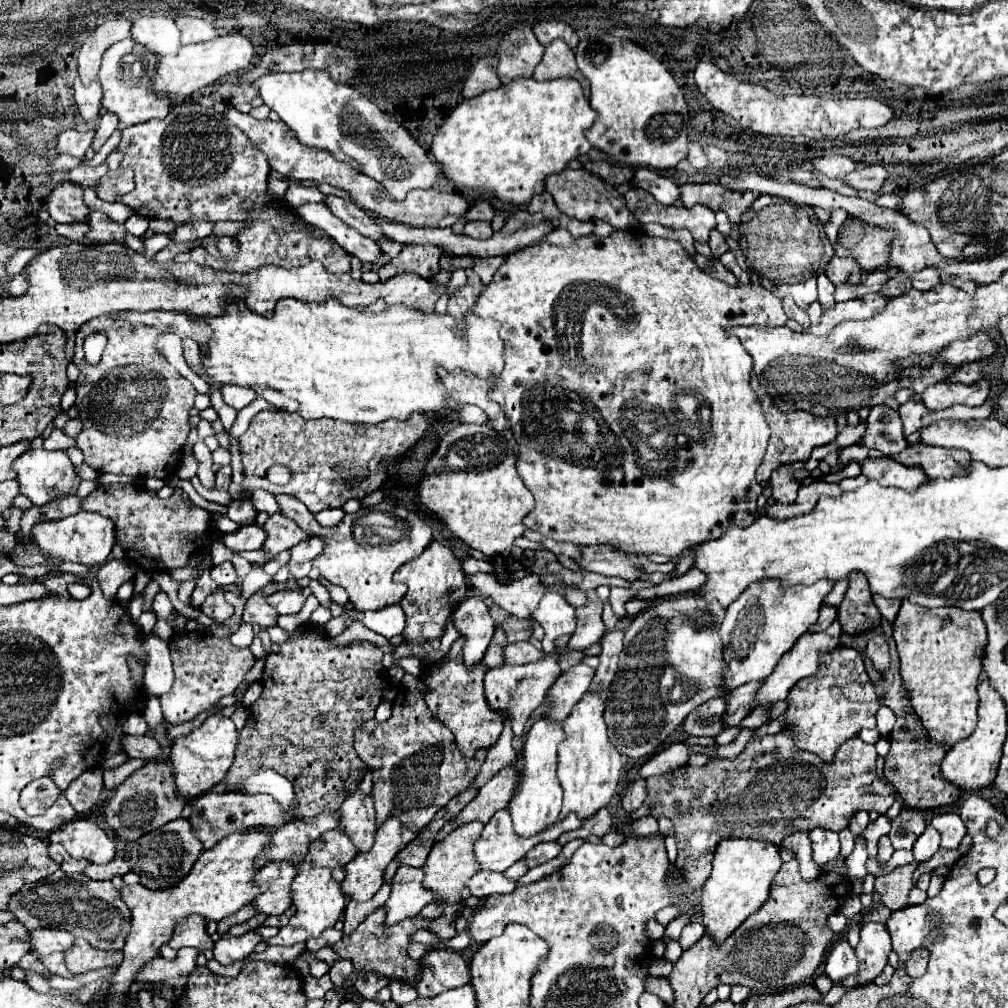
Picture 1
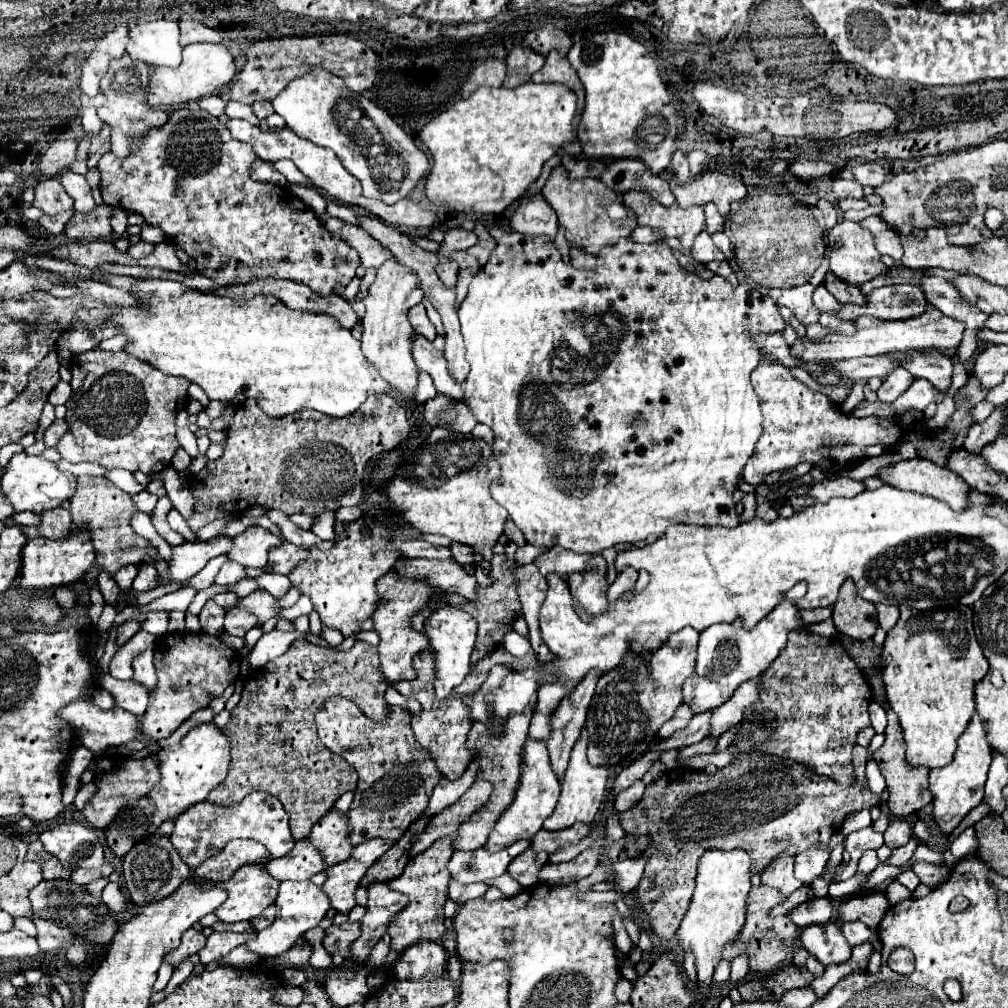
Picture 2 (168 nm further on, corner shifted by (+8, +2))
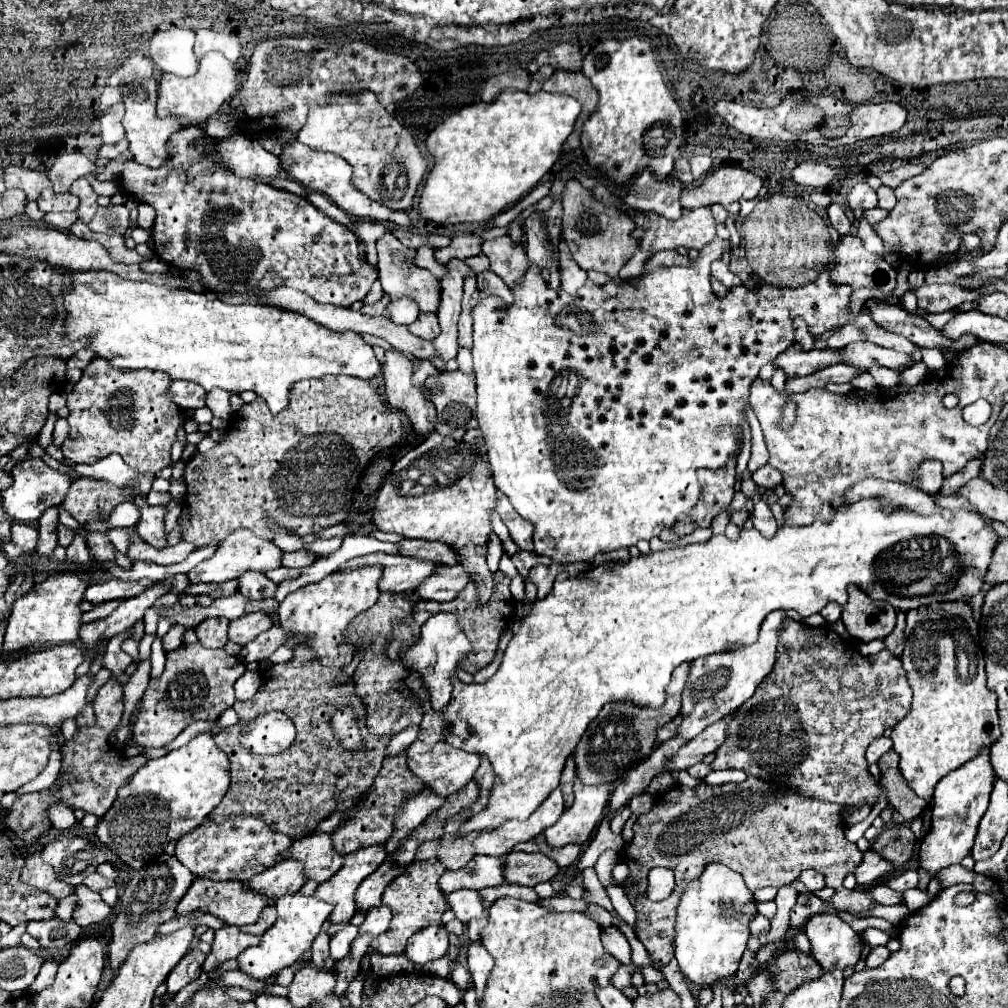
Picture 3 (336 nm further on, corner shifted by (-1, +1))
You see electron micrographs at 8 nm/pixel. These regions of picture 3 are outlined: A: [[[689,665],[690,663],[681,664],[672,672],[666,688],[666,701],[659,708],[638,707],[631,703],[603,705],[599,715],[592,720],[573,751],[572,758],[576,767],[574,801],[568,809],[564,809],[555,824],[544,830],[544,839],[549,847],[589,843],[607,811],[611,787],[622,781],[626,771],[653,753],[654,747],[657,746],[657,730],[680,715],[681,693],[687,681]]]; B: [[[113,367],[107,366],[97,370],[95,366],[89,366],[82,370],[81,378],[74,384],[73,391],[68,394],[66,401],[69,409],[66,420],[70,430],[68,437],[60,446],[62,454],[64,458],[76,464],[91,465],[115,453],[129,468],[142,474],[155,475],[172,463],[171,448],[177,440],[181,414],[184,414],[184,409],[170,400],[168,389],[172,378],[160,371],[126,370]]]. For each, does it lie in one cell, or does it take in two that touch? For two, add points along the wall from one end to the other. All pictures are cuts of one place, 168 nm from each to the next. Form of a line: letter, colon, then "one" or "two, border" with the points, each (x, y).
A: two, border (576, 777), (583, 784), (597, 784), (601, 782), (611, 786)
B: one

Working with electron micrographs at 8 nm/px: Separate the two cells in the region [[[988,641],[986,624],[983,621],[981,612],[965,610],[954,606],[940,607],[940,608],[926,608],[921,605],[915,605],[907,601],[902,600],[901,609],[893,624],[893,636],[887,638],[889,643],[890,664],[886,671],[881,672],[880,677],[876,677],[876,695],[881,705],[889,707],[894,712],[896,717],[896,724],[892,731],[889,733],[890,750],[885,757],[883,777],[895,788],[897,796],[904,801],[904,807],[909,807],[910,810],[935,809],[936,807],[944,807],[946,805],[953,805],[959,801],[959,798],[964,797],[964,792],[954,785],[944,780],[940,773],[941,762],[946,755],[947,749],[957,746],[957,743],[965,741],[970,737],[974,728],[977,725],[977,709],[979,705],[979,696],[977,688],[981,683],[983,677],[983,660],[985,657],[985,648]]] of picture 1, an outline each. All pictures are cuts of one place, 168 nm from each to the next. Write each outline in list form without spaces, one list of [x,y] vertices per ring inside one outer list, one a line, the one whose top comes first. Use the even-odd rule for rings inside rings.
[[[904,599],[893,624],[893,638],[902,684],[930,742],[949,749],[965,741],[977,725],[977,688],[988,641],[981,612],[954,606],[926,608]]]
[[[893,636],[887,638],[889,643],[890,664],[886,671],[876,677],[876,695],[881,705],[889,707],[894,712],[896,724],[889,733],[890,750],[885,757],[883,777],[895,788],[897,796],[904,801],[904,807],[910,810],[935,809],[953,805],[964,797],[964,792],[944,780],[940,773],[941,762],[946,755],[947,749],[944,746],[930,742],[928,734],[916,716],[914,709],[910,706],[910,698],[902,684],[899,671],[899,656],[897,648],[894,647]]]

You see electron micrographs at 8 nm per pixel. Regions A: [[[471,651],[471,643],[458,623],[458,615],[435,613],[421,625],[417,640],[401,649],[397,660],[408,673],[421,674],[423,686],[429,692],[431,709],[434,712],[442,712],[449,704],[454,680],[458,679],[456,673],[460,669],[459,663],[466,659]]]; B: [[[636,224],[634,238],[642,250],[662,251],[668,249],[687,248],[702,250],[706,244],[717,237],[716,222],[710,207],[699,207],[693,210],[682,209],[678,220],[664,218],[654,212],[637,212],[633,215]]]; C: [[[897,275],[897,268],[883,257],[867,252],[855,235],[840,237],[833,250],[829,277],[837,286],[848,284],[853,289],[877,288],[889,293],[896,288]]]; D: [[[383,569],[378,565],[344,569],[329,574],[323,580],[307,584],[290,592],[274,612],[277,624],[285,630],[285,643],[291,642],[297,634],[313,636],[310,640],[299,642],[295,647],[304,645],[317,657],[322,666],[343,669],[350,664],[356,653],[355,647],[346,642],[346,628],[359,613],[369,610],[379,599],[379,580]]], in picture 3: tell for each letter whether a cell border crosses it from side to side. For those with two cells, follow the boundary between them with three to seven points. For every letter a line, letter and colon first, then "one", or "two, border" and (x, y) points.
A: one
B: one
C: one
D: one

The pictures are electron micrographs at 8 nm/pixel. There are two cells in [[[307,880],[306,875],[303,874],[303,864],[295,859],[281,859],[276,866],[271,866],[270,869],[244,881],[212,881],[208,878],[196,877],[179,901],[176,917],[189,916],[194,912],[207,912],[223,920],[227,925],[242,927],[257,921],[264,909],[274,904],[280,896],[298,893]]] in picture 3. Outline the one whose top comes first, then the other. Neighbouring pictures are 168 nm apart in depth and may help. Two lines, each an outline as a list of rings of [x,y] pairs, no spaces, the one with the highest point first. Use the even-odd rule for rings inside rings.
[[[281,859],[276,866],[271,866],[261,874],[255,874],[255,877],[242,881],[242,884],[256,894],[277,901],[280,896],[298,893],[307,880],[301,862]]]
[[[196,877],[191,883],[191,887],[187,889],[187,893],[179,901],[176,908],[176,917],[189,916],[194,912],[207,912],[213,914],[219,920],[223,920],[227,925],[242,927],[257,921],[264,909],[272,904],[274,904],[272,899],[246,889],[242,881],[212,881],[208,878]]]

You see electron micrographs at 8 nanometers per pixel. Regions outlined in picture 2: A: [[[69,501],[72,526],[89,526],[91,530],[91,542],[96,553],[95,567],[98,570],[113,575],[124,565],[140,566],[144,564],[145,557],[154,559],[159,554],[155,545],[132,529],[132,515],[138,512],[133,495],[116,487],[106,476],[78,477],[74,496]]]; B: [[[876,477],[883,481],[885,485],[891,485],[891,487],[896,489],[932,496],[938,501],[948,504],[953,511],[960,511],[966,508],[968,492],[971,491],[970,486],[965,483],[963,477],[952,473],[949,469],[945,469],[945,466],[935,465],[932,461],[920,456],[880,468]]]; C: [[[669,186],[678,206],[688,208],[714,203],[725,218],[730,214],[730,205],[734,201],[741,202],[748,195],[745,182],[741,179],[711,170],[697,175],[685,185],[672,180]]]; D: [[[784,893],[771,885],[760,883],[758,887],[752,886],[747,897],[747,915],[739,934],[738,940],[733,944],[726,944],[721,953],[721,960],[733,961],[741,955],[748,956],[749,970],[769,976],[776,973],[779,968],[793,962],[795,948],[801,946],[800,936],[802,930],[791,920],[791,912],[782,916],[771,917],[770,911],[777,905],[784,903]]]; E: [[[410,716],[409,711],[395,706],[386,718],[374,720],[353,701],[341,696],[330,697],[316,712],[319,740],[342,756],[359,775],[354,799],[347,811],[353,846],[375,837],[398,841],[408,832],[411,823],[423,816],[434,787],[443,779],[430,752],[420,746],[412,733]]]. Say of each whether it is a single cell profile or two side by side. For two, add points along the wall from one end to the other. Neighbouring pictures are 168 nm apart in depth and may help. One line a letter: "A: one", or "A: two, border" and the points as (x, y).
A: one
B: one
C: one
D: one
E: one

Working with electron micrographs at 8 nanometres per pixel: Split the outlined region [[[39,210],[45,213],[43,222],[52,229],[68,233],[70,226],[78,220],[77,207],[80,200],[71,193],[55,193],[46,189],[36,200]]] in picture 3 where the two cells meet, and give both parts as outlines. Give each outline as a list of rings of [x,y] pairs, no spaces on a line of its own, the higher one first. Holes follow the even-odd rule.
[[[46,189],[36,200],[39,210],[44,213],[57,213],[61,211],[76,211],[80,200],[71,193],[55,193]]]
[[[61,211],[57,213],[45,213],[43,222],[52,229],[68,233],[70,226],[78,220],[77,211]]]

